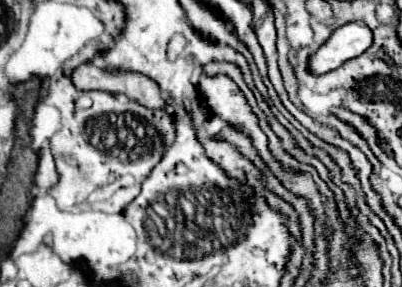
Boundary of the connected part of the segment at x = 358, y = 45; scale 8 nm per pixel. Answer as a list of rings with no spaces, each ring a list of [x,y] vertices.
[[[347,23],[331,33],[331,37],[309,57],[311,75],[323,75],[337,69],[343,61],[359,57],[371,45],[371,31],[359,23]]]

